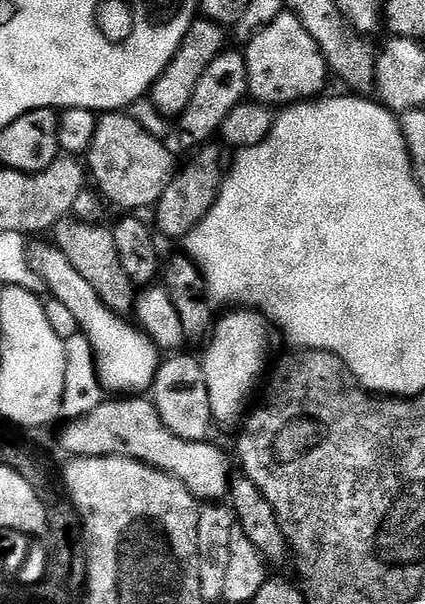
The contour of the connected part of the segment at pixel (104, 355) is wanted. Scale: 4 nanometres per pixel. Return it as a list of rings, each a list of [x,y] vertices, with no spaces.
[[[54,245],[48,247],[39,247],[30,252],[31,268],[38,273],[42,286],[48,287],[51,290],[50,298],[56,303],[60,303],[69,309],[69,313],[73,315],[73,321],[76,328],[82,334],[86,335],[88,342],[91,343],[91,349],[95,353],[95,370],[99,375],[99,384],[102,385],[104,392],[111,393],[143,393],[148,390],[149,383],[143,380],[143,343],[145,347],[145,339],[142,334],[137,333],[134,326],[131,327],[120,316],[116,315],[114,311],[107,310],[107,307],[100,302],[99,298],[93,293],[91,286],[83,277],[81,273],[77,273],[77,269],[73,269],[65,257],[60,253],[59,248]]]

